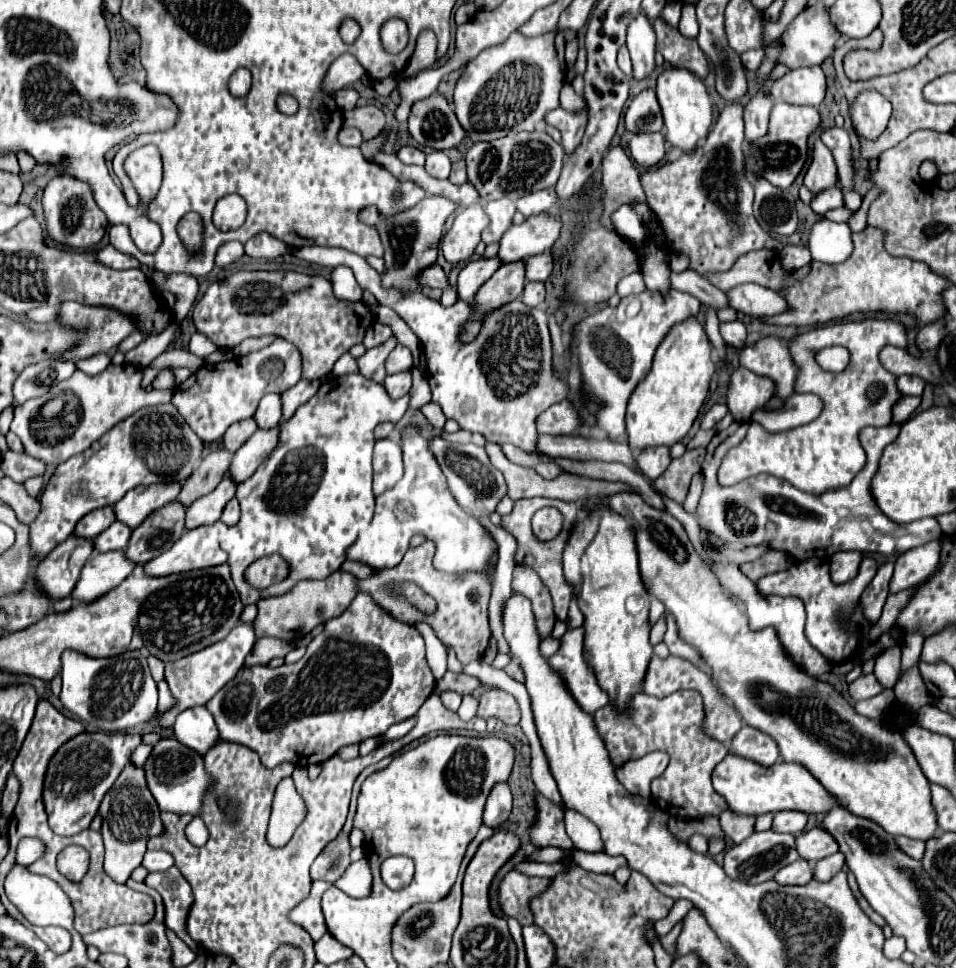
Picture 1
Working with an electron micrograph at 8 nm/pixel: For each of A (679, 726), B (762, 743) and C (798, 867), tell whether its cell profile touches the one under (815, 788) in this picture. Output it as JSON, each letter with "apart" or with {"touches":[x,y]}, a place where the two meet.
{"A":{"touches":[714,787]},"B":{"touches":[752,760]},"C":"apart"}

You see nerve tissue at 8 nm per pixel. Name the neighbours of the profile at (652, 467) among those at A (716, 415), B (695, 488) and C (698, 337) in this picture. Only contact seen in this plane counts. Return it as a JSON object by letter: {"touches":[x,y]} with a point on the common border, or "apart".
{"A":"apart","B":"apart","C":{"touches":[653,445]}}

